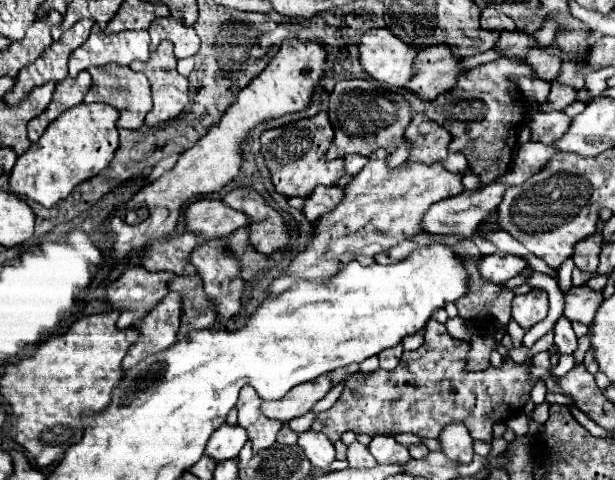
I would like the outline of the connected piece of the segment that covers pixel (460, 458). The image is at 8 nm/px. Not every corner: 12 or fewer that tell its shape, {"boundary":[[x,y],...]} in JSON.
{"boundary":[[460,422],[440,432],[440,450],[454,462],[472,462],[472,438]]}

